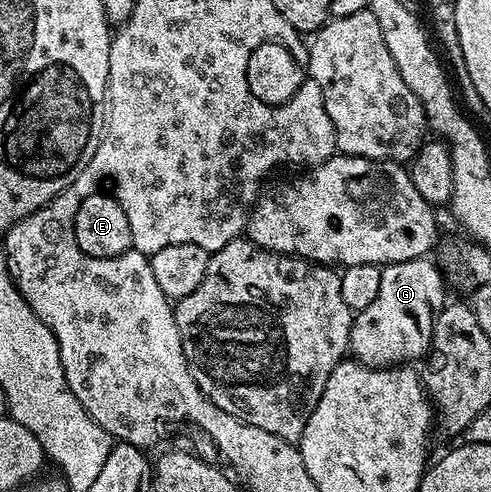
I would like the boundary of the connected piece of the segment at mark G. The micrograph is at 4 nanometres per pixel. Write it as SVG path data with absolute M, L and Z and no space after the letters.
M421 258L419 260L407 260L397 264L385 264L380 268L382 282L378 286L378 298L366 306L366 310L355 313L350 330L348 346L351 355L359 360L367 368L391 368L393 366L404 366L409 362L425 355L432 346L432 321L434 319L434 307L445 303L444 288L446 281L444 273L440 271L431 259Z

